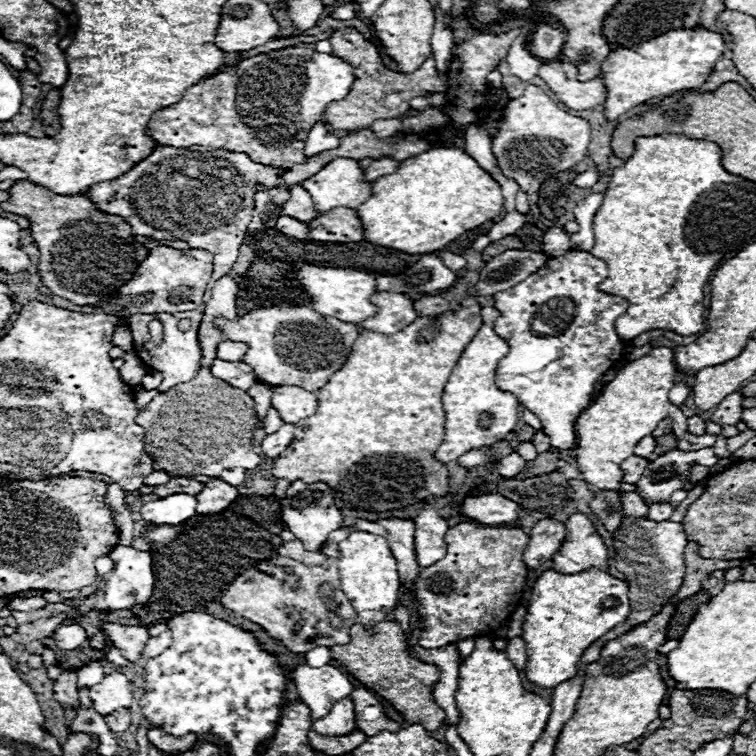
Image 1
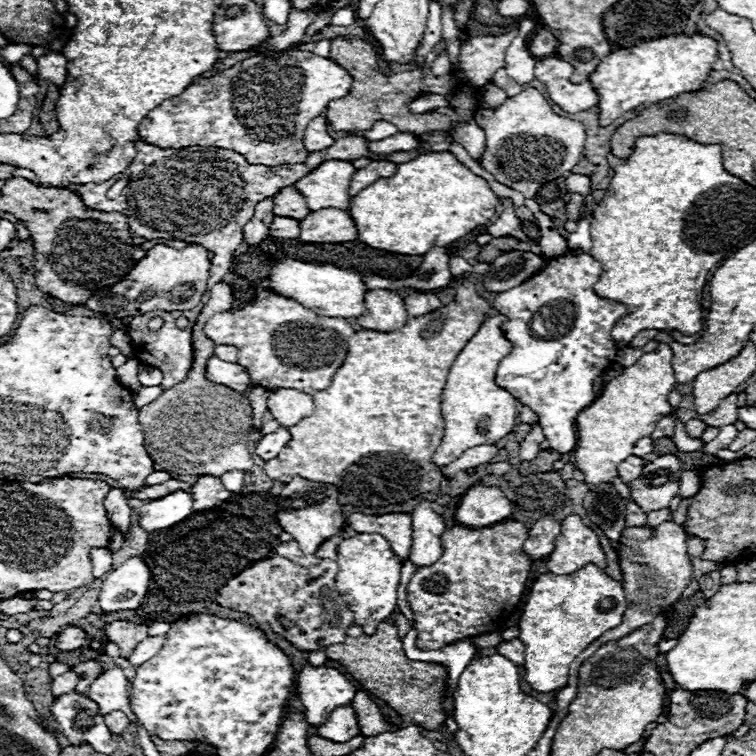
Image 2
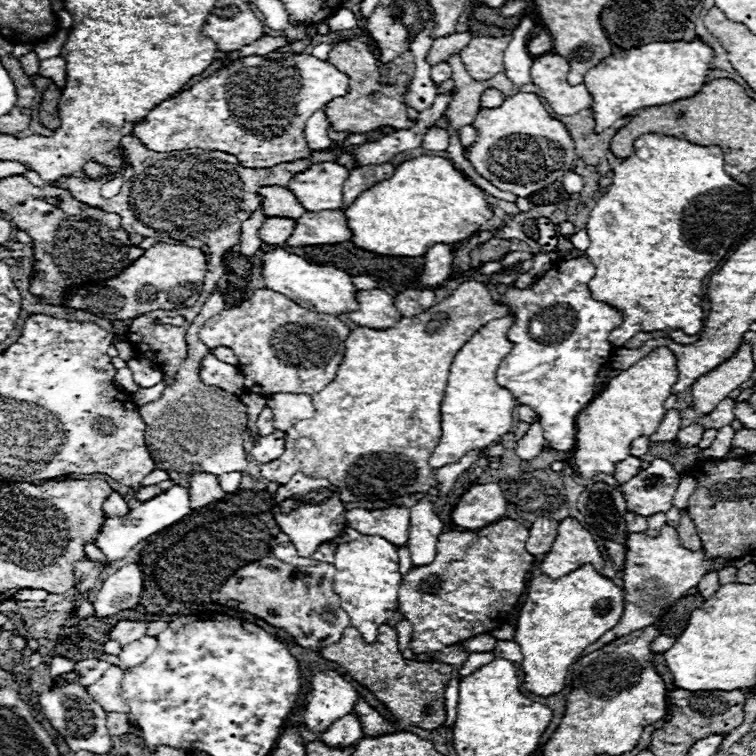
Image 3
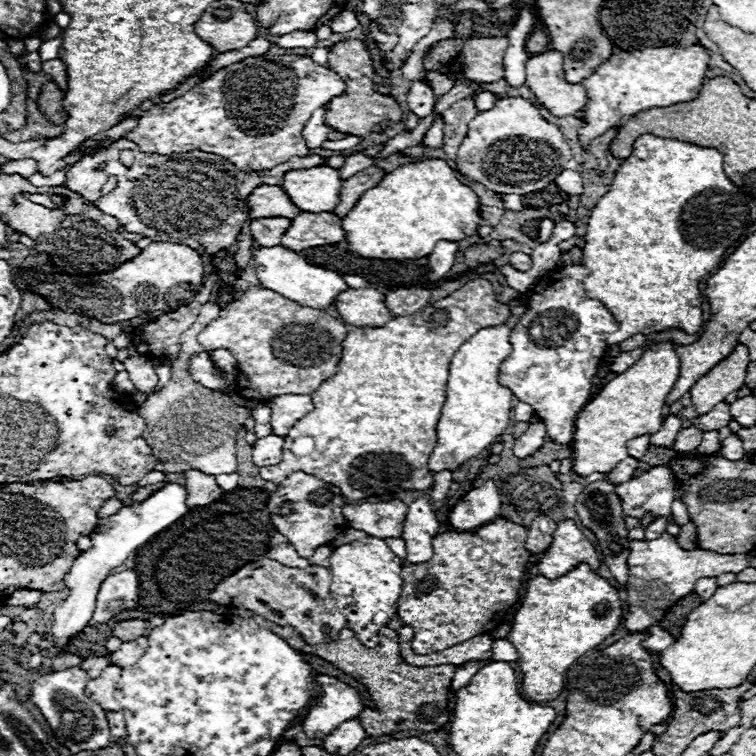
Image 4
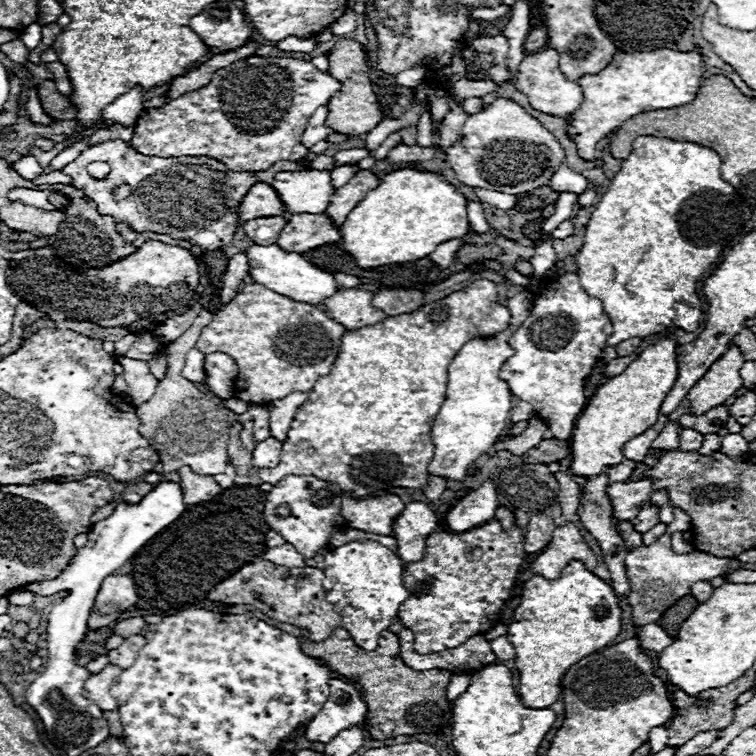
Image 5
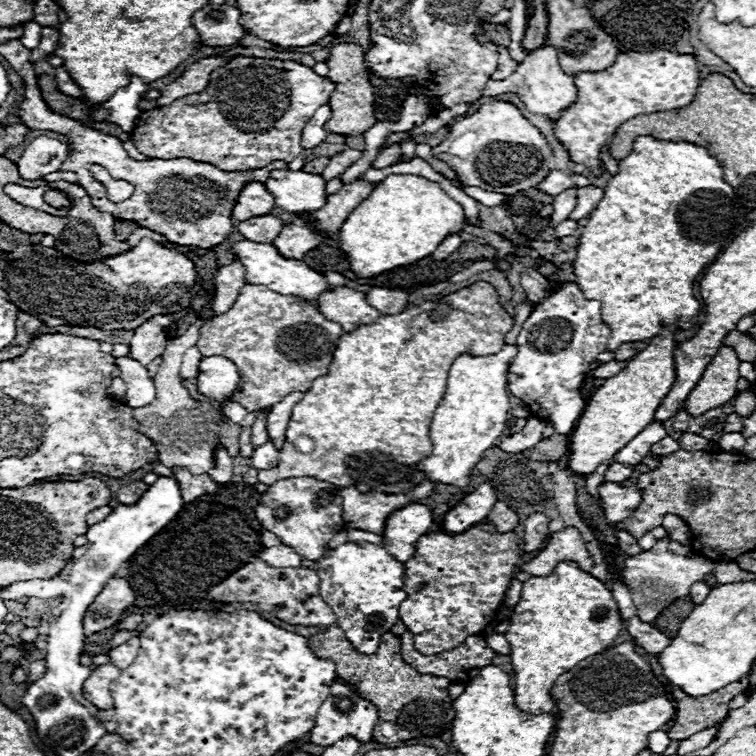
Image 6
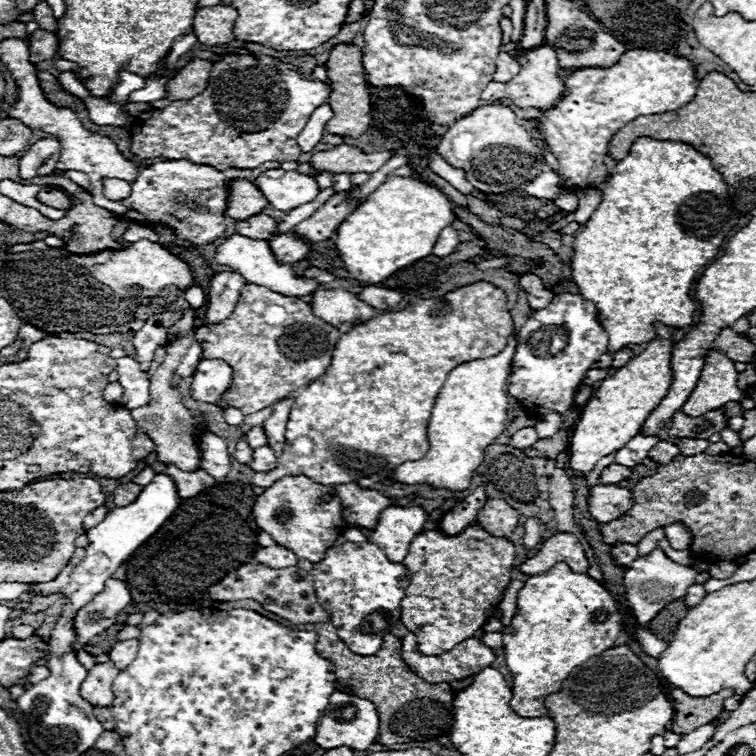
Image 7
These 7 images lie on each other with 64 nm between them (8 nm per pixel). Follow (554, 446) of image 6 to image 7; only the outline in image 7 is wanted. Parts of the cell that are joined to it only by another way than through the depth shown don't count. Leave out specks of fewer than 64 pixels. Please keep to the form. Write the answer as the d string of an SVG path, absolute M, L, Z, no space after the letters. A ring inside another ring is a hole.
M560 430L550 438L540 438L532 448L526 448L526 454L532 458L556 458L560 452L564 452L568 446L568 432Z

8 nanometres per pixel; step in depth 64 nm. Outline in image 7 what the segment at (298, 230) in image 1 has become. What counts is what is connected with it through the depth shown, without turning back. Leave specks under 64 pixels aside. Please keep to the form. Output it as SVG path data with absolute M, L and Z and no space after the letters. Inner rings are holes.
M256 214L256 216L250 216L248 220L236 220L234 226L236 226L236 232L252 240L270 240L276 228L276 220L268 214Z

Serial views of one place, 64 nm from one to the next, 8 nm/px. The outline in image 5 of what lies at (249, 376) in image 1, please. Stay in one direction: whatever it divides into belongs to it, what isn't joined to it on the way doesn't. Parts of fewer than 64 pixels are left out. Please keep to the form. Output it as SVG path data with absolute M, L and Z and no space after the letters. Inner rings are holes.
M192 348L186 354L182 376L188 378L188 380L192 380L192 382L202 382L204 380L204 354L200 350Z

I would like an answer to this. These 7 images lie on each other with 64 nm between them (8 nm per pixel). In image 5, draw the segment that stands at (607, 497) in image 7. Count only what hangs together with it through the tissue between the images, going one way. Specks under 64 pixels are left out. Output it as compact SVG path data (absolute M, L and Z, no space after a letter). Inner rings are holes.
M650 480L638 482L614 482L606 488L606 494L612 502L612 516L616 520L632 520L644 504L660 506L660 520L670 524L674 520L674 512L668 506L666 492L652 492Z

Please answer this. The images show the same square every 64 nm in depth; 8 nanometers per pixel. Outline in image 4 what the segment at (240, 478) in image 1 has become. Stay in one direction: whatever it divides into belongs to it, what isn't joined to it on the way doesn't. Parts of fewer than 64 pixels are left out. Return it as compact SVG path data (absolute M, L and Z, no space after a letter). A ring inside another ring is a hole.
M230 472L230 474L220 474L220 476L216 476L216 482L220 484L220 488L222 490L226 490L226 492L230 492L230 490L234 490L236 486L238 486L238 474L236 472Z

